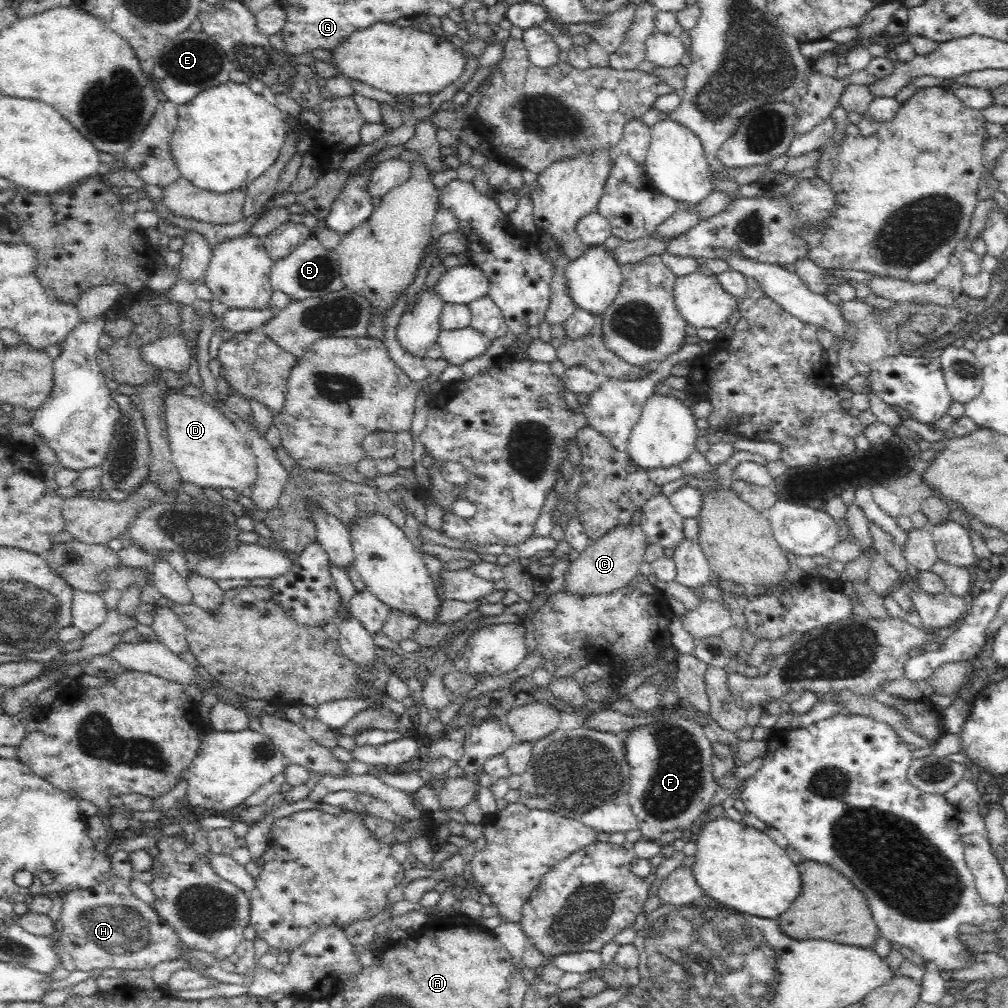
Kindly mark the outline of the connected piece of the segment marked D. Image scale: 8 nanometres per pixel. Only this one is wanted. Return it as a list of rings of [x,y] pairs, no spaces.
[[[169,392],[166,405],[167,439],[171,455],[180,478],[196,486],[217,488],[232,495],[244,488],[253,489],[258,476],[256,455],[236,425],[226,419],[216,408],[207,406],[199,398]]]

